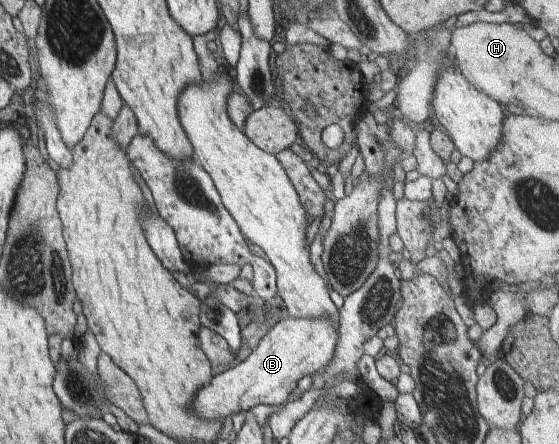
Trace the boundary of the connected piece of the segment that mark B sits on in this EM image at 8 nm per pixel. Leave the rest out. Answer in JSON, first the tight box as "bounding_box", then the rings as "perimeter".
{"bounding_box":[192,318,339,422],"perimeter":[[[291,318],[271,322],[271,329],[252,353],[235,367],[216,374],[206,386],[197,390],[192,413],[202,420],[221,422],[233,413],[246,413],[255,405],[281,405],[305,375],[327,367],[333,359],[339,337],[330,320]]]}

